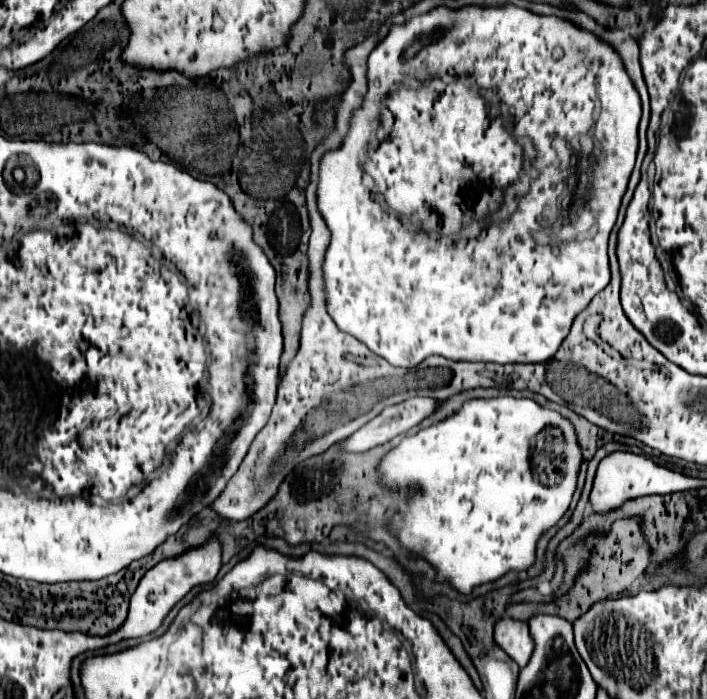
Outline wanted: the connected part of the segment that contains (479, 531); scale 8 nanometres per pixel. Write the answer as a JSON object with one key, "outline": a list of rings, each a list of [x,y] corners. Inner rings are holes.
{"outline":[[[496,397],[466,401],[456,415],[422,429],[416,435],[404,437],[404,441],[382,459],[380,475],[386,487],[402,489],[418,485],[422,489],[420,495],[410,499],[404,513],[400,513],[390,527],[398,535],[402,547],[434,563],[438,569],[438,581],[448,579],[460,593],[470,593],[474,585],[494,581],[510,569],[528,569],[534,563],[534,549],[540,533],[556,525],[570,505],[580,463],[582,453],[574,427],[560,413],[543,408],[532,399]],[[546,425],[556,425],[564,437],[560,437],[556,427]],[[542,429],[544,435],[538,435]],[[566,439],[568,463],[564,463]],[[552,473],[558,473],[554,487],[542,487],[540,483],[552,485]]]}

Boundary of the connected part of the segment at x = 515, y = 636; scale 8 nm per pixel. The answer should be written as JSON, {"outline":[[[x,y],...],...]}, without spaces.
{"outline":[[[500,619],[494,625],[496,643],[520,665],[524,667],[534,651],[534,641],[528,633],[528,623],[518,619]]]}

